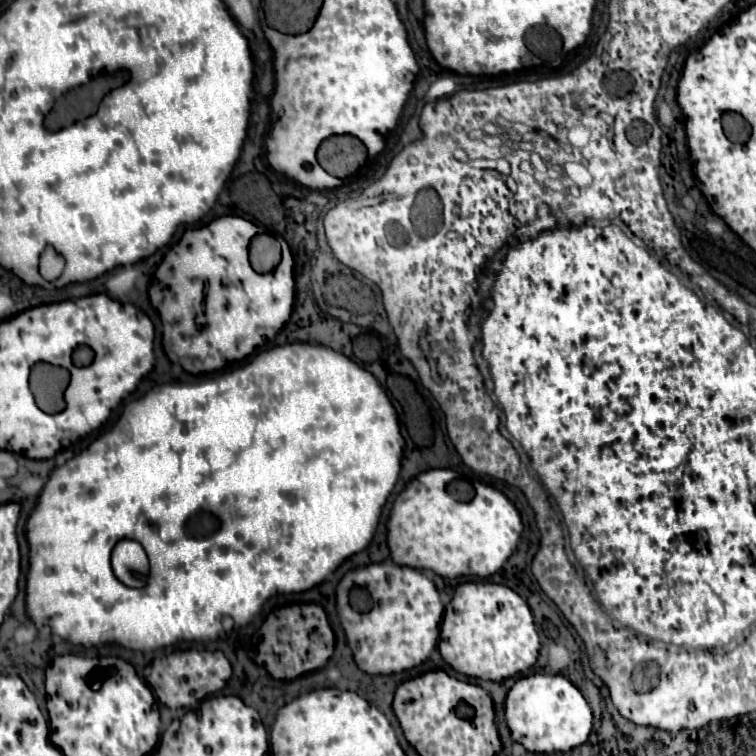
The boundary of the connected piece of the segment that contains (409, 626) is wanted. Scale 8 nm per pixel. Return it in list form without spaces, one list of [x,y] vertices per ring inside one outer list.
[[[392,560],[356,568],[340,580],[336,606],[354,660],[368,674],[410,670],[426,662],[438,646],[444,606],[434,582],[421,570],[398,566]]]

